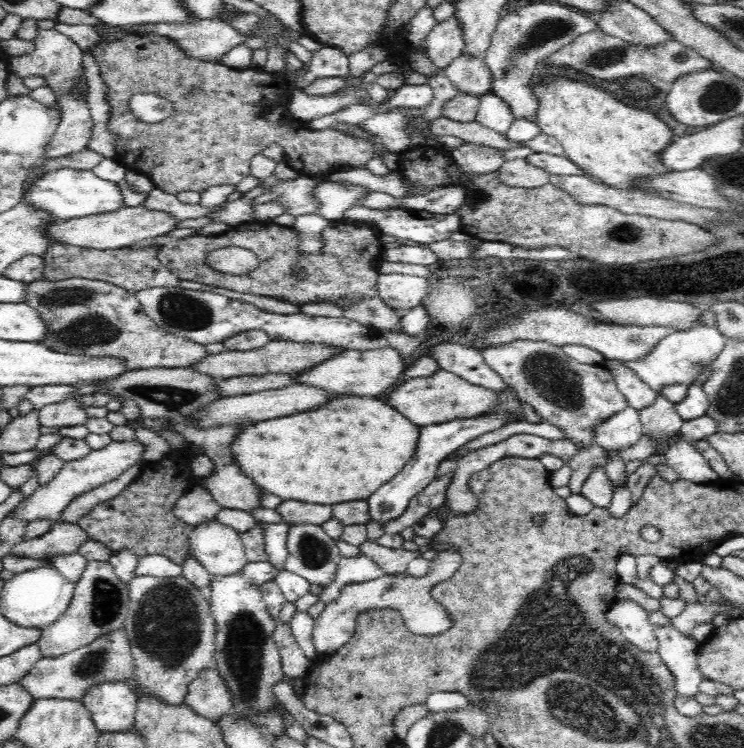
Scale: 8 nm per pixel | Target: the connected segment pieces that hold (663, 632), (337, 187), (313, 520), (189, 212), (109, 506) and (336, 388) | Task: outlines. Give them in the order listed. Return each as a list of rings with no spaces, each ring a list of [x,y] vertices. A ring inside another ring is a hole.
[[[672,623],[654,626],[659,655],[674,675],[674,685],[680,696],[695,697],[699,692],[702,675],[697,670],[697,649],[700,644],[686,637]]]
[[[325,179],[314,188],[312,195],[320,201],[319,213],[331,223],[338,223],[346,210],[357,207],[366,198],[366,192],[368,189],[356,184]]]
[[[283,500],[276,511],[289,526],[292,524],[316,524],[321,526],[333,518],[331,505],[308,504],[300,500]]]
[[[156,186],[149,192],[148,198],[146,198],[146,202],[142,204],[142,207],[150,210],[168,212],[179,221],[186,220],[187,218],[208,216],[210,212],[220,210],[220,205],[204,207],[200,203],[184,203],[176,195],[164,192],[164,189]]]
[[[202,447],[170,451],[161,461],[152,461],[151,470],[141,472],[118,496],[105,500],[77,521],[92,540],[104,543],[112,553],[131,550],[138,558],[149,554],[167,556],[181,565],[191,556],[189,536],[195,526],[186,524],[173,514],[176,501],[194,486],[197,479],[190,469],[190,459],[204,454]]]
[[[390,345],[376,350],[345,349],[340,354],[316,364],[314,368],[309,368],[307,372],[296,375],[299,378],[296,386],[310,386],[341,395],[376,397],[387,388],[396,385],[406,368],[406,362],[402,359],[400,351],[390,347]]]

